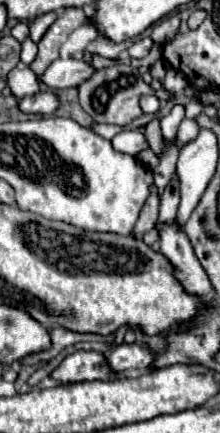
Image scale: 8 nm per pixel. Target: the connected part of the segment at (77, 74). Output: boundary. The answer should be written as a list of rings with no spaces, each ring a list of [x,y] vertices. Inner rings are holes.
[[[58,58],[48,66],[48,70],[40,76],[40,80],[48,84],[50,88],[60,90],[60,88],[70,88],[70,86],[80,86],[94,72],[96,68],[90,62],[74,60],[74,58],[66,58],[66,60]]]

